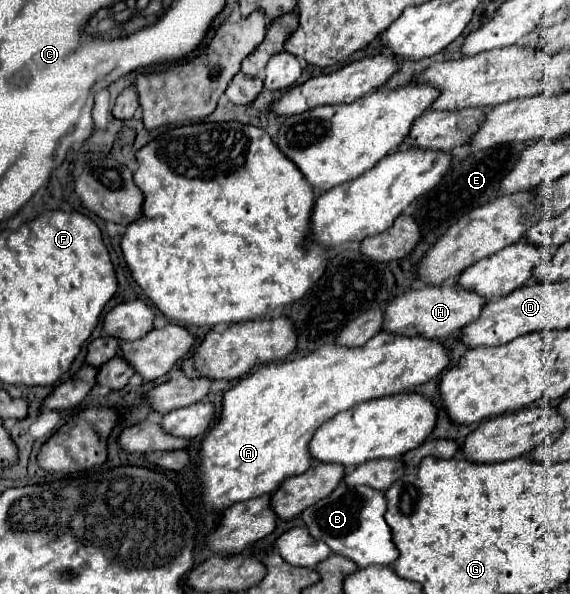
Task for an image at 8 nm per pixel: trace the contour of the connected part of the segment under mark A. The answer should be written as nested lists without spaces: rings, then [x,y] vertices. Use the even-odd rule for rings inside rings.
[[[377,333],[363,347],[343,349],[329,343],[301,359],[263,365],[223,395],[219,421],[207,431],[205,439],[201,441],[201,463],[195,471],[195,477],[201,487],[201,503],[205,511],[221,513],[237,501],[275,493],[285,479],[301,475],[311,465],[307,445],[319,425],[361,401],[411,391],[417,385],[423,385],[439,375],[447,363],[447,351],[439,341],[427,341],[423,337],[387,337],[387,333]]]

